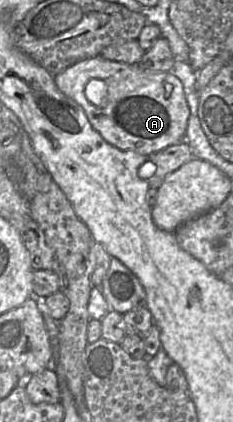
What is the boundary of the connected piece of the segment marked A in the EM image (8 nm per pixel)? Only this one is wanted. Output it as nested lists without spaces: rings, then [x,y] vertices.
[[[101,56],[77,62],[54,76],[58,89],[84,110],[91,126],[112,146],[132,150],[148,156],[180,143],[186,134],[190,109],[183,84],[171,72],[148,72],[138,64],[126,64],[104,59]]]

